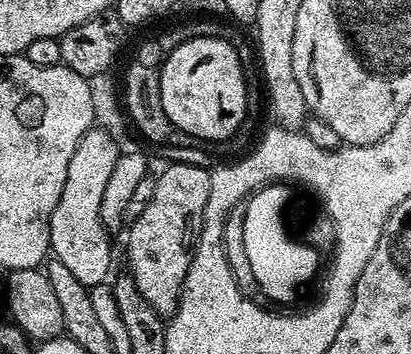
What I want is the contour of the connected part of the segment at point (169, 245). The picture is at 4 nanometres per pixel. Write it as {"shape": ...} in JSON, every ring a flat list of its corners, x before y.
{"shape":[[167,164,163,175,155,178,153,200,139,218,130,223,127,234,129,277,137,284,141,296,157,313,170,316,179,306,179,294,189,272,191,255,199,243,199,233,205,216,205,200,209,200,211,170,193,164]]}

